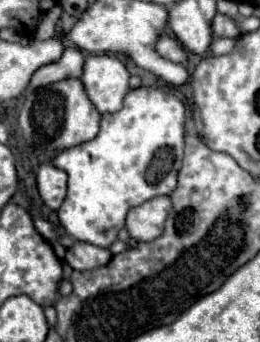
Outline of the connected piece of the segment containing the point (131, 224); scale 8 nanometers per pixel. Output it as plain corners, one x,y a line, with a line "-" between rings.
168,196
152,198
140,206
134,206
126,214
126,230
134,240
154,240
162,234
164,220
170,212
172,204

